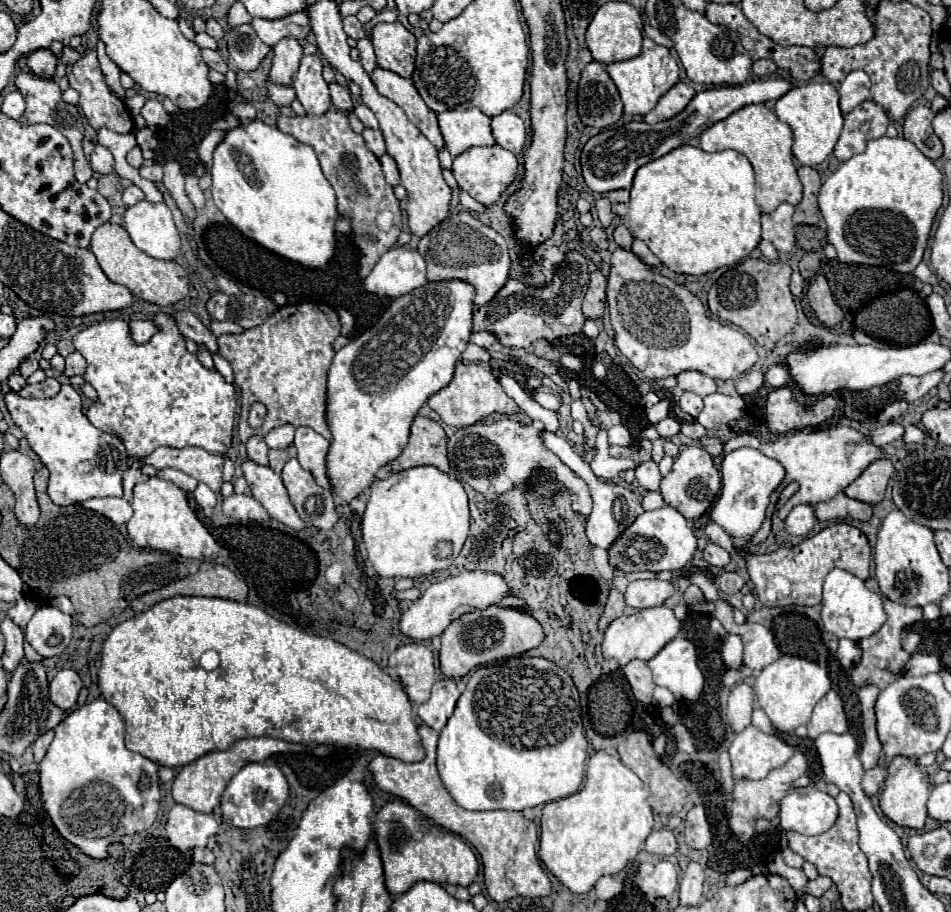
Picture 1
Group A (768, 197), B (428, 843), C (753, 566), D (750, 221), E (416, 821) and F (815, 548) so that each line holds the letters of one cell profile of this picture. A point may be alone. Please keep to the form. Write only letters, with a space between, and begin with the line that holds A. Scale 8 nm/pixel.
A
B E
C F
D

